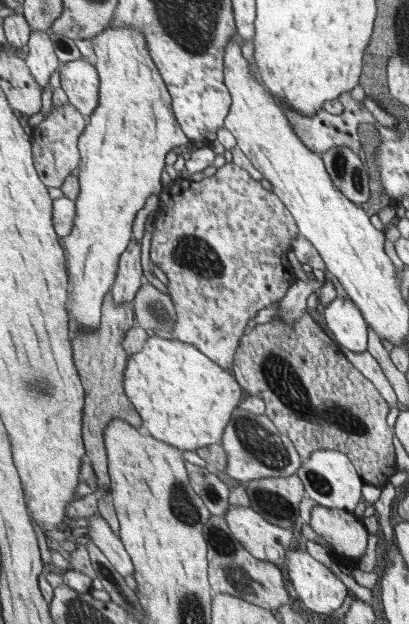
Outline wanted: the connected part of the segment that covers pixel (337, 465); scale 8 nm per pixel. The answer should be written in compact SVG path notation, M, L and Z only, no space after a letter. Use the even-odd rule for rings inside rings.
M331 448L315 450L312 452L311 458L304 459L303 466L297 470L297 476L301 478L303 486L306 488L306 496L318 505L354 513L359 502L364 500L363 487L367 483L363 481L345 450L337 451Z

